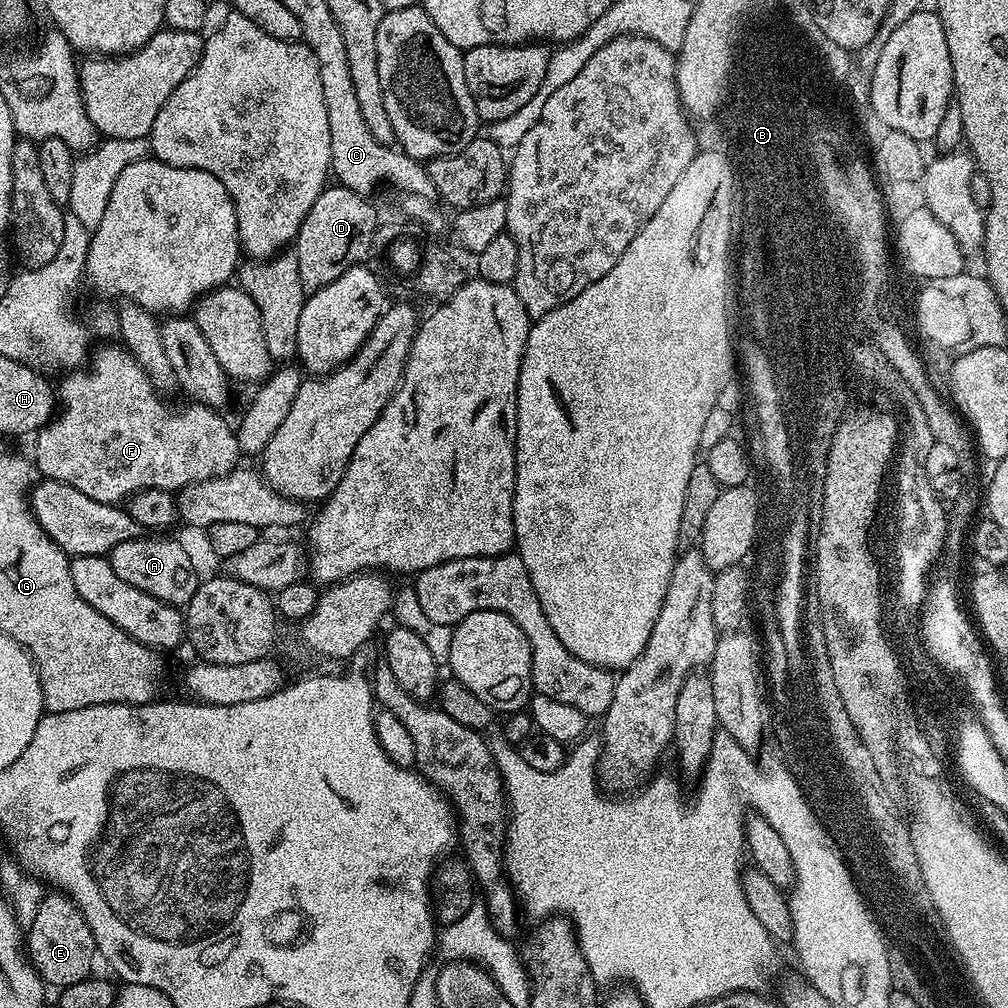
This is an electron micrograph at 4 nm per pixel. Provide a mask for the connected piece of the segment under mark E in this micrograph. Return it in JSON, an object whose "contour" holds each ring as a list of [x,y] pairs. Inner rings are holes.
{"contour":[[[49,891],[44,897],[42,906],[38,906],[38,914],[34,914],[34,922],[30,922],[26,926],[26,955],[32,961],[32,965],[35,966],[36,972],[45,985],[52,987],[53,984],[53,989],[56,990],[74,986],[74,982],[82,982],[93,975],[92,963],[98,960],[94,934],[82,914],[82,910],[63,892]]]}

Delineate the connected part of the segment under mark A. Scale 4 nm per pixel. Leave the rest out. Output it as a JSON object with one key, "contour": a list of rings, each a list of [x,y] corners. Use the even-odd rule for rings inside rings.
{"contour":[[[141,534],[135,540],[118,542],[118,546],[114,546],[108,553],[108,561],[110,566],[114,566],[114,574],[130,582],[130,586],[138,586],[138,590],[167,604],[187,606],[190,598],[194,598],[202,576],[196,573],[196,564],[191,554],[178,541],[163,540],[160,536],[163,535]]]}

